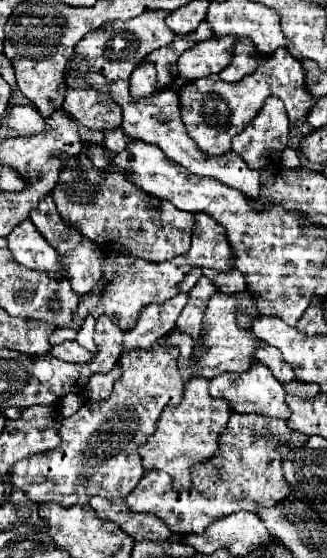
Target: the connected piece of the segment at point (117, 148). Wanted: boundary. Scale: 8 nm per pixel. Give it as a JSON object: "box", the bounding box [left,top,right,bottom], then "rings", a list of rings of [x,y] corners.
{"box":[100,125,134,153],"rings":[[[122,125],[114,127],[114,131],[102,131],[102,137],[104,137],[104,141],[100,145],[110,153],[120,153],[128,147],[130,141],[134,141],[134,139],[126,139],[126,133],[122,131]]]}

